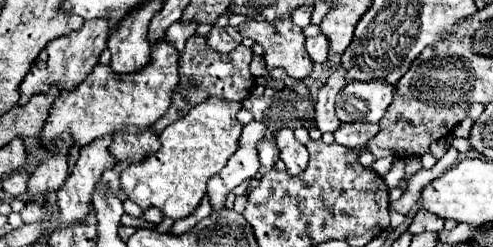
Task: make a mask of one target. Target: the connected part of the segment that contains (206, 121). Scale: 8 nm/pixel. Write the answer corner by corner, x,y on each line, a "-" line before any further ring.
207,98
193,106
185,118
169,124
161,132
161,148
149,154
145,162
129,164
121,172
119,180
127,198
141,208
157,206
173,220
189,216
199,206
207,190
207,180
215,176
237,150
237,140
243,130
243,124
237,120
239,110
241,102

